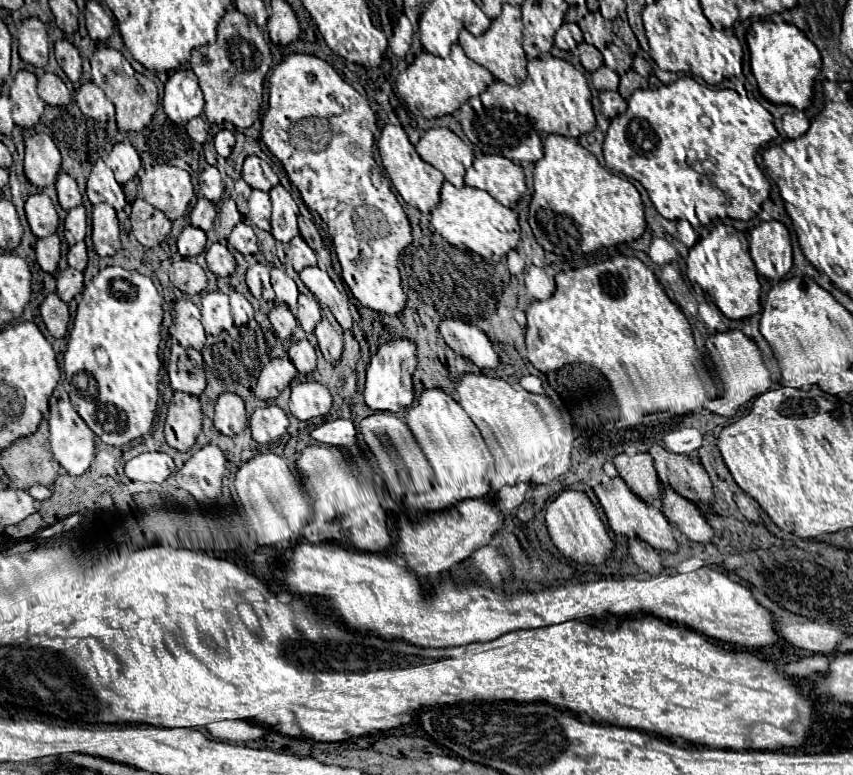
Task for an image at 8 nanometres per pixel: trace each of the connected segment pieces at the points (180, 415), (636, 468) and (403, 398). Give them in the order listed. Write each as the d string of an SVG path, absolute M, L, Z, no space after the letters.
M177 391L167 407L165 417L165 441L177 451L189 451L201 433L201 403L193 395L181 395Z
M621 453L615 457L615 467L627 487L645 503L657 505L661 501L661 483L649 453L637 453L633 457Z
M393 339L385 345L379 347L379 351L371 357L371 363L367 367L367 383L365 383L365 403L373 411L389 411L389 413L399 413L407 409L415 395L413 395L413 383L411 375L417 367L415 359L415 343L405 341L405 339Z

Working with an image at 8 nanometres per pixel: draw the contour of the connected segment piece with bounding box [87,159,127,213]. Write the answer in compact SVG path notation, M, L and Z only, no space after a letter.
M101 159L93 165L91 175L87 179L87 197L89 197L91 205L107 203L117 213L123 211L127 205L121 185L115 181L113 171L109 171L109 167L105 167L105 163Z

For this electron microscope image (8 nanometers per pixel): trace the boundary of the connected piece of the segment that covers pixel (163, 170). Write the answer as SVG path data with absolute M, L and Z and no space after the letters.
M155 165L139 179L139 197L161 209L171 221L181 217L195 195L187 171L173 165Z

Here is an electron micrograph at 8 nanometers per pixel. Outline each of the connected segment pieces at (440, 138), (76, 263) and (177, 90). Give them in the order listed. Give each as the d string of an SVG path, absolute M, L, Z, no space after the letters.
M433 127L425 131L415 149L421 159L439 169L449 183L453 183L455 187L463 185L465 171L473 163L473 151L451 129Z
M75 243L69 253L67 253L67 263L69 267L77 269L77 271L85 271L87 267L87 249L85 249L85 243Z
M191 69L175 71L165 83L163 111L173 123L187 123L203 113L203 93Z

